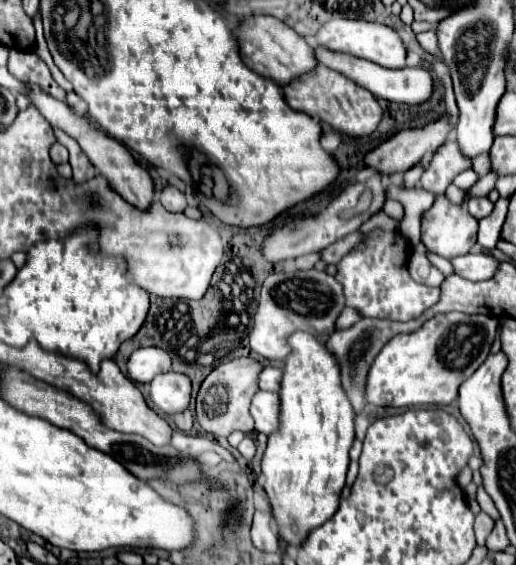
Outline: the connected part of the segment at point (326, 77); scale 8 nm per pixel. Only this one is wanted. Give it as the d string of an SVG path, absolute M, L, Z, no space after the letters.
M319 65L315 71L311 71L311 75L303 75L299 83L291 83L291 87L283 87L283 91L289 107L331 125L335 131L347 137L367 137L379 127L383 119L381 105L367 89L359 87L343 73L337 73L325 65Z

